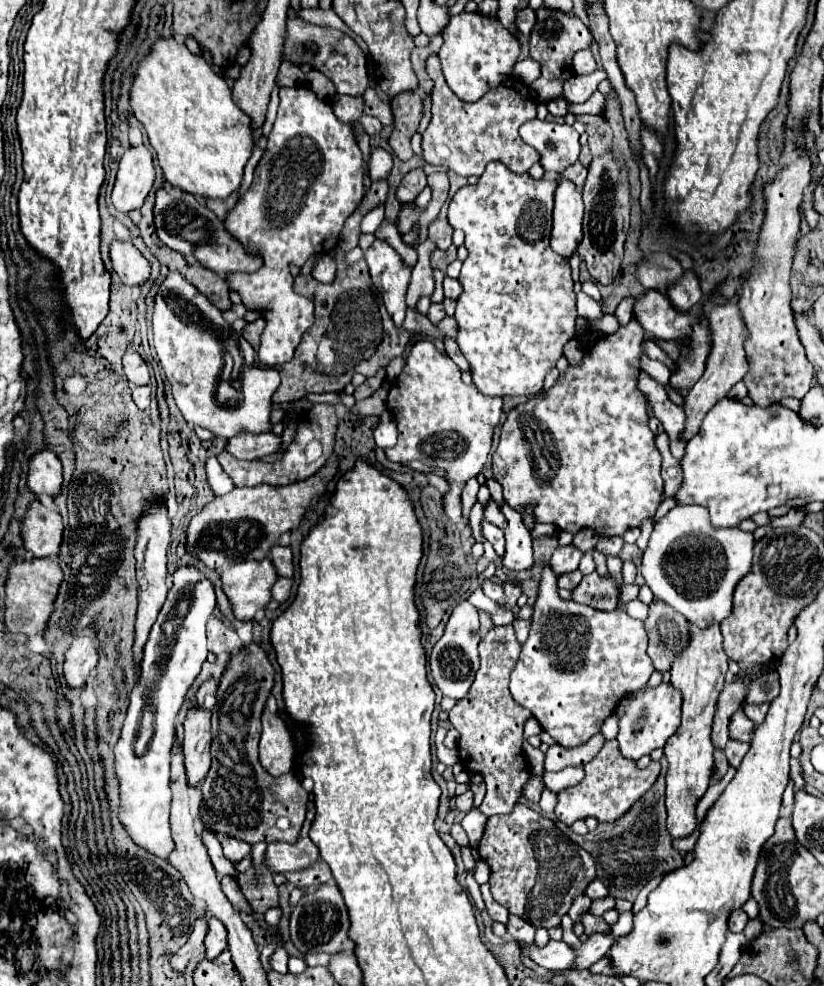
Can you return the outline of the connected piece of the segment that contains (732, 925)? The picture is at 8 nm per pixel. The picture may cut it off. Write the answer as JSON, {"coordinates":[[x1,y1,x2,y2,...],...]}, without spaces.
{"coordinates":[[740,908,740,910,734,910,734,912,730,914,730,918,728,918,728,928,730,928,730,932,742,932,744,926,746,926,746,922,748,922,748,916,746,916,746,912]]}

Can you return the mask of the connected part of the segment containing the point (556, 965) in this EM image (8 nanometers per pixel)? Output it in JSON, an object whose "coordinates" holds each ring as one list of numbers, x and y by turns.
{"coordinates":[[550,940,544,948,536,948,534,944,522,946,530,952,530,958,550,970,564,970,572,968,576,962,576,950,568,946,564,940]]}

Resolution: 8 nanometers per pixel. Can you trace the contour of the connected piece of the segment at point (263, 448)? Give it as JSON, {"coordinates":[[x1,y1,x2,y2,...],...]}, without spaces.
{"coordinates":[[242,432,228,440,228,452,242,460,260,460,264,456,276,454,282,448,282,436,276,436,272,432,268,434,250,434]]}

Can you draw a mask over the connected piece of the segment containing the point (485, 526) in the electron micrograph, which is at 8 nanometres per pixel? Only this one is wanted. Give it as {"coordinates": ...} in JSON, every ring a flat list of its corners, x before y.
{"coordinates":[[482,522,482,524,480,524,480,530,482,530,482,536,494,546,496,554,502,556,502,554,504,554,504,532,502,532,500,528,492,526,490,522]]}

